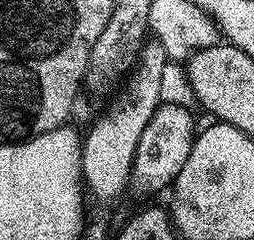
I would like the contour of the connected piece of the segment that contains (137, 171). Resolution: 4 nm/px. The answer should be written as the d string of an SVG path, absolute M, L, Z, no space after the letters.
M165 103L150 117L132 160L131 190L140 195L156 195L163 187L173 186L182 165L186 165L186 157L190 157L192 144L196 142L198 126L190 112L185 106Z

